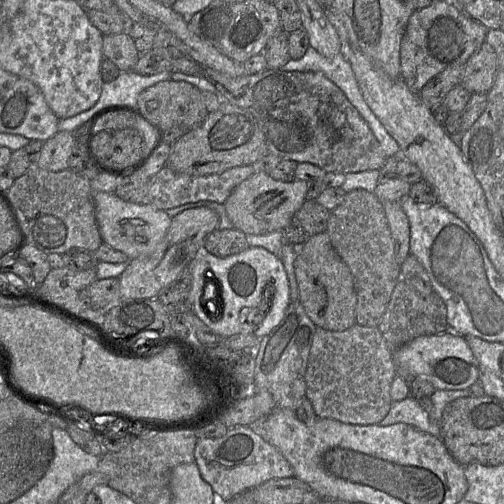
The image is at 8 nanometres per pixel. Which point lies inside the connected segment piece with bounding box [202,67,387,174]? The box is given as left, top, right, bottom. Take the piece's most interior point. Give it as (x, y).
(305, 117)

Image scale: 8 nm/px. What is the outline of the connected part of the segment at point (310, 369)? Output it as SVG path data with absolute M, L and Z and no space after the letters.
M354 324L342 332L317 328L309 352L305 373L305 397L311 402L317 418L329 418L352 425L375 425L389 412L390 388L396 376L396 364L378 327Z

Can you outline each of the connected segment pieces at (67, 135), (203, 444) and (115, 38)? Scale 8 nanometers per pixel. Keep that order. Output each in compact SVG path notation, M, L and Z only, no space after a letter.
M58 131L44 142L36 165L53 172L69 168L69 158L72 154L74 142L73 132Z
M234 426L220 438L198 438L194 462L201 477L224 501L275 478L294 477L291 465L284 456L255 431L255 426Z
M127 32L103 36L103 55L111 60L121 72L134 71L141 53Z

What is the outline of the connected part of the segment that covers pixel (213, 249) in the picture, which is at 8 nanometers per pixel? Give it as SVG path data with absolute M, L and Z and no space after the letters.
M235 228L215 229L204 239L203 248L216 257L227 257L249 247L246 235Z

